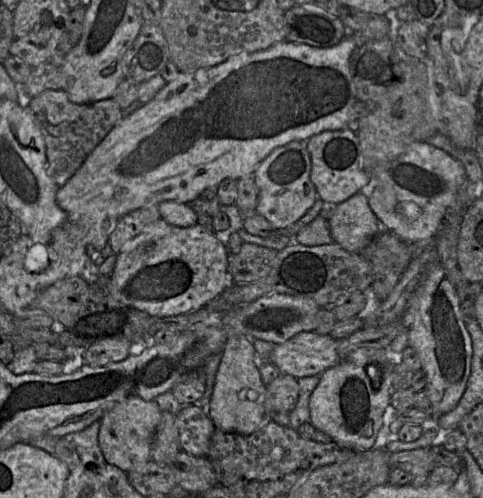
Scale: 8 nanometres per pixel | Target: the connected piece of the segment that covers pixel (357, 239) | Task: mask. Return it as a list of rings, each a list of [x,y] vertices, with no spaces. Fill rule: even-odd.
[[[363,193],[337,205],[328,220],[333,242],[343,249],[360,254],[382,230]]]

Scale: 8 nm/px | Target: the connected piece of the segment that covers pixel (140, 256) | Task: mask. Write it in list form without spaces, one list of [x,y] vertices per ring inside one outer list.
[[[159,218],[116,254],[111,292],[117,301],[153,318],[203,308],[226,289],[229,251],[225,238],[198,223],[182,228]]]

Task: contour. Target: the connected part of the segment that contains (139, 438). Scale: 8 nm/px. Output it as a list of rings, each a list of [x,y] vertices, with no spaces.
[[[135,395],[116,404],[101,421],[100,446],[105,458],[127,473],[143,468],[151,460],[152,442],[161,412],[155,400],[145,401]]]

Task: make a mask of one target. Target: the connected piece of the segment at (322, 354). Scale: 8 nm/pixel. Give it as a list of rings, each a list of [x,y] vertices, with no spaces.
[[[308,331],[274,345],[270,354],[270,362],[281,374],[292,375],[296,379],[321,375],[340,360],[335,339]]]

